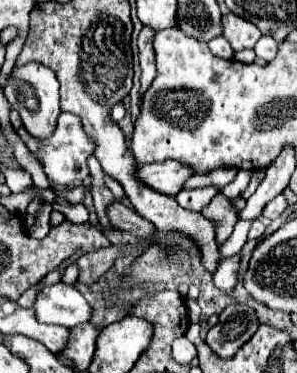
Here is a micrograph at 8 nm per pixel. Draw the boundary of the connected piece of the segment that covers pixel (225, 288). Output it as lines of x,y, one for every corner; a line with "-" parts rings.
235,254
235,256
219,262
217,272
213,274
213,284
215,284
223,294
231,294
231,292
233,292
233,288
235,288
235,284
237,284
239,264
241,264
241,254

